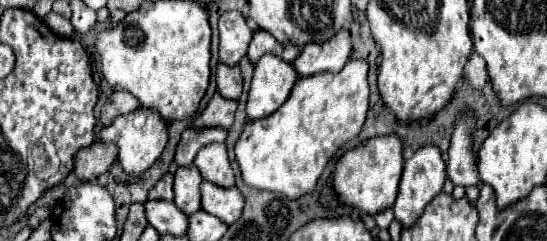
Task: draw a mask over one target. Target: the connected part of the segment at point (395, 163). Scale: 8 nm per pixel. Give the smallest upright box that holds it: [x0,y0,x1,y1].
[332,135,404,215]

